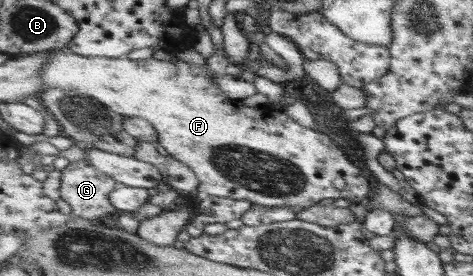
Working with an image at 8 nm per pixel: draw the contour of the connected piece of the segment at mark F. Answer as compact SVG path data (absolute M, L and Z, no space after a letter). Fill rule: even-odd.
M60 49L54 51L48 51L51 58L48 59L48 65L42 69L42 78L45 83L45 88L48 89L60 89L60 90L77 90L78 92L84 93L97 101L100 101L106 108L123 114L125 117L140 117L149 120L154 128L158 131L159 140L161 146L168 152L168 154L175 156L180 159L180 162L187 164L199 178L200 186L197 192L200 195L210 196L222 196L223 198L232 198L235 200L248 200L254 205L262 205L264 207L300 207L303 210L308 209L312 206L322 204L324 202L331 202L336 199L346 199L355 204L360 204L362 201L367 199L366 196L370 194L372 186L370 186L370 180L362 174L362 170L350 162L350 158L338 148L336 143L328 137L325 133L320 131L314 131L310 128L300 126L298 122L294 122L292 118L289 118L283 111L272 109L272 108L252 108L252 106L246 106L241 100L236 101L236 108L234 108L234 100L231 99L222 89L218 86L215 81L215 75L208 69L206 65L198 67L196 64L168 60L156 60L156 58L149 57L145 60L130 60L126 57L120 58L108 58L104 56L82 56L76 54L70 50ZM336 180L345 180L345 184L348 188L336 188L334 182Z

